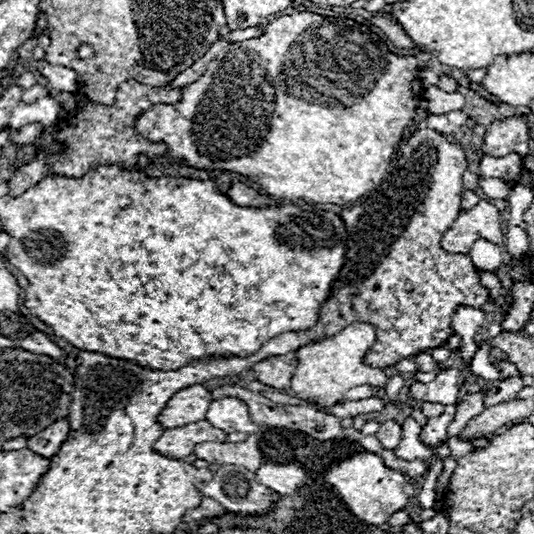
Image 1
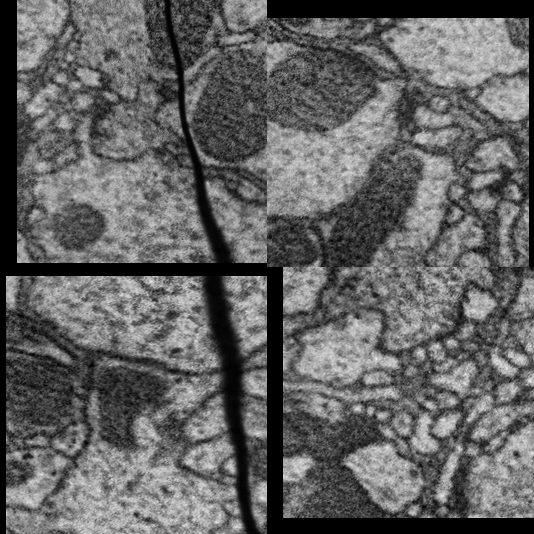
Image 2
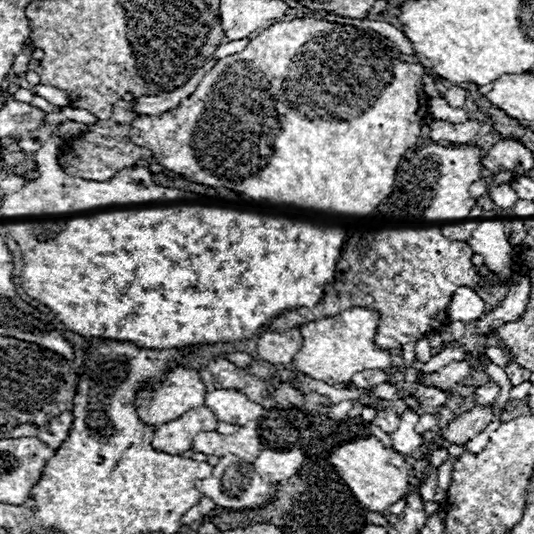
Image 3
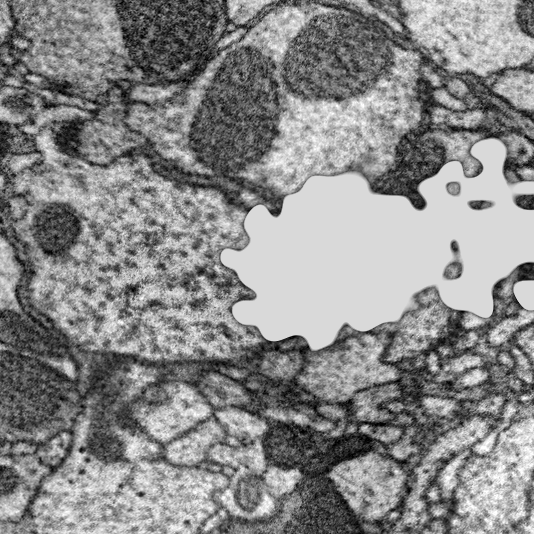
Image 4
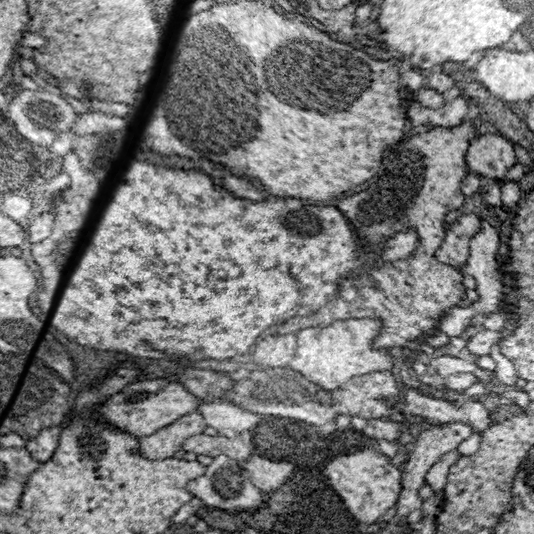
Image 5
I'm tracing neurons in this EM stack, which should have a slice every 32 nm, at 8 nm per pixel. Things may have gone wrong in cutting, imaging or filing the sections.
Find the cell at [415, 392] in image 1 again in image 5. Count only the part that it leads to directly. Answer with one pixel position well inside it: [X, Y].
[461, 381]

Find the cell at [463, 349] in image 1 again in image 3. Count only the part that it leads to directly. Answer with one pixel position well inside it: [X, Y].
[467, 306]

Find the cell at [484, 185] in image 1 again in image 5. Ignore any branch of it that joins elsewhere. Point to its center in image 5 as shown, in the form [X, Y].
[492, 195]

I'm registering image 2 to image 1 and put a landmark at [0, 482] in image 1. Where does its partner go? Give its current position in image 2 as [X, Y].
[27, 479]

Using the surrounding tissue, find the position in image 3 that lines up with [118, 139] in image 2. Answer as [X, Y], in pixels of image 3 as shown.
[86, 159]

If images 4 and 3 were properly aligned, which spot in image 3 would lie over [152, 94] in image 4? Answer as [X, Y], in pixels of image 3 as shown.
[153, 104]

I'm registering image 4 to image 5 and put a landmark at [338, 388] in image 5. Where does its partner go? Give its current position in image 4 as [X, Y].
[347, 400]

